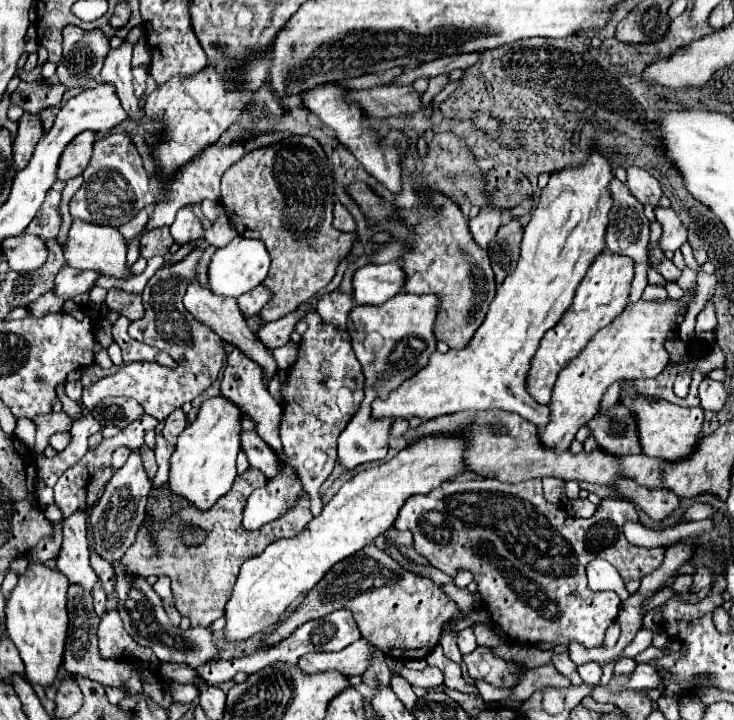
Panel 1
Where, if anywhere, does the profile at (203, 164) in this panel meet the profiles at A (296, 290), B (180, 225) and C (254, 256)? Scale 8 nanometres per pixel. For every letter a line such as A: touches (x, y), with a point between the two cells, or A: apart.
A: touches (225, 171)
B: touches (178, 210)
C: apart

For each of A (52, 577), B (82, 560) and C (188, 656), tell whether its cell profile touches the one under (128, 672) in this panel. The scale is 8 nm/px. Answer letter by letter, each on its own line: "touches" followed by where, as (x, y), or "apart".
A: touches (67, 625)
B: touches (81, 585)
C: apart

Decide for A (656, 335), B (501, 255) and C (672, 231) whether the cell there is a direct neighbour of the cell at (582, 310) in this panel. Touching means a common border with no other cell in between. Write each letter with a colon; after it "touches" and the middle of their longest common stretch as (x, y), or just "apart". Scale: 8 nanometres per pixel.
A: touches (582, 349)
B: apart
C: apart

